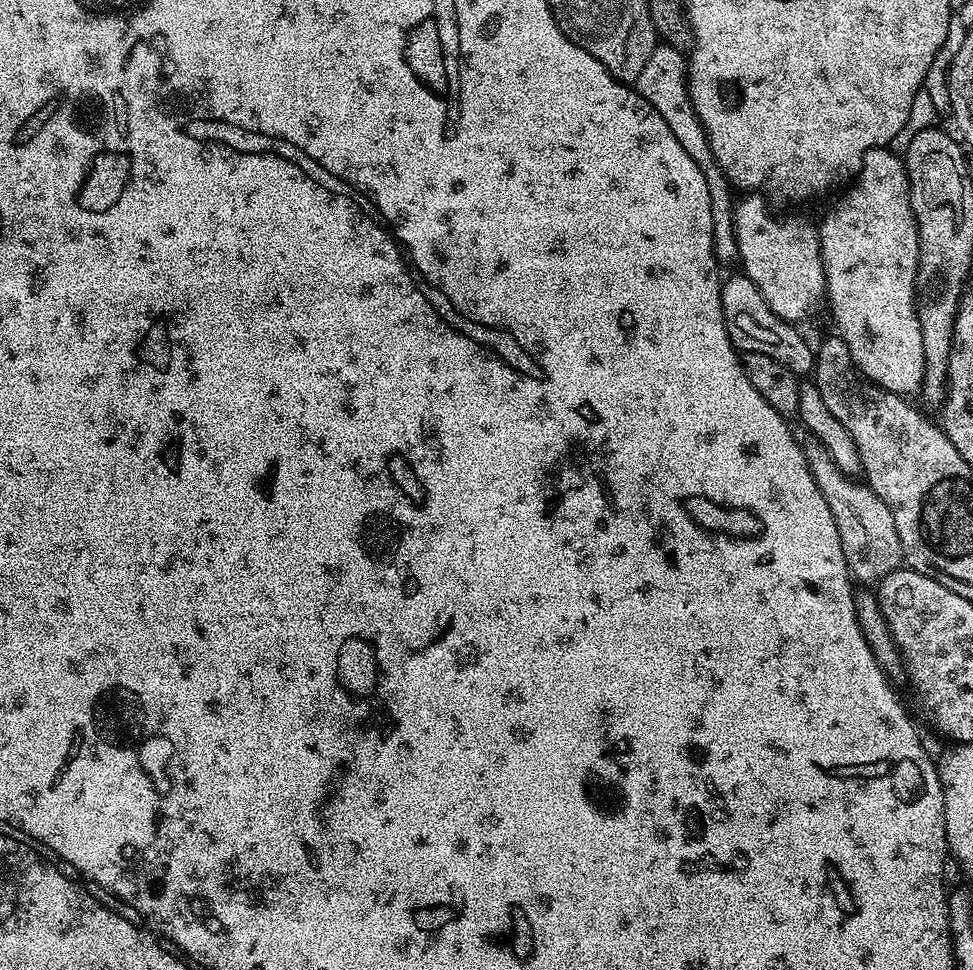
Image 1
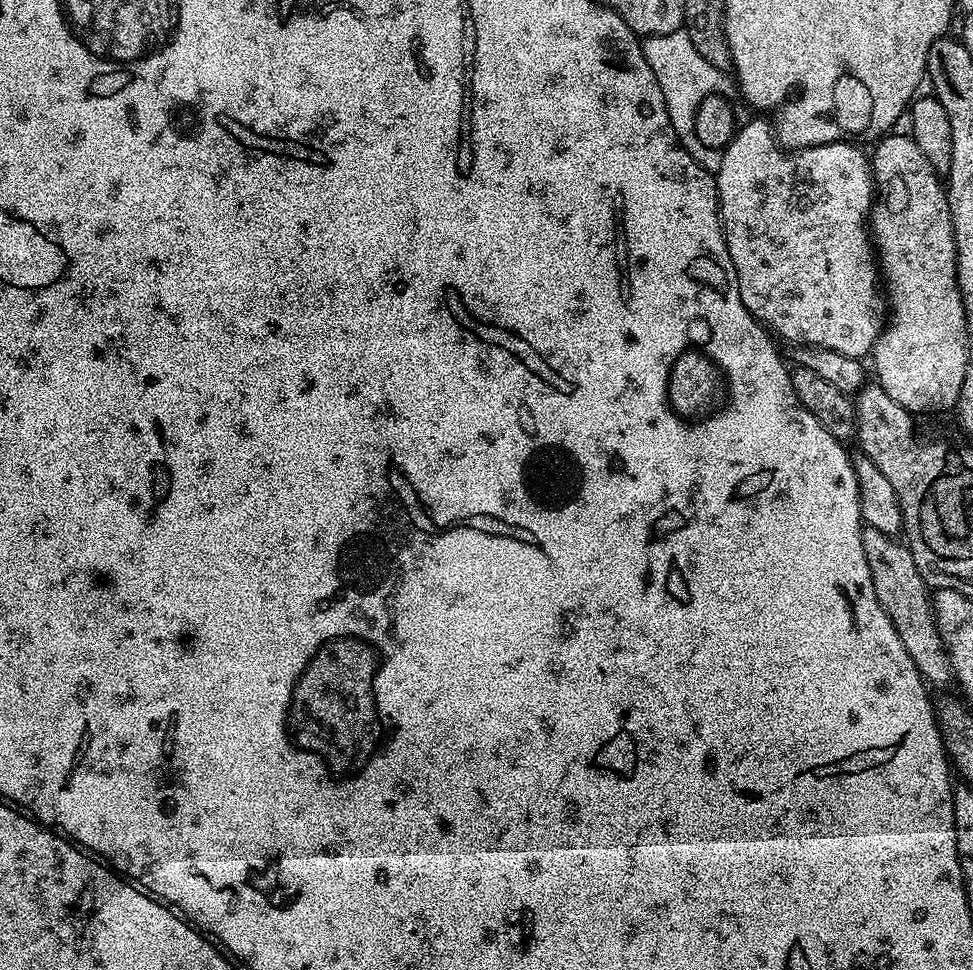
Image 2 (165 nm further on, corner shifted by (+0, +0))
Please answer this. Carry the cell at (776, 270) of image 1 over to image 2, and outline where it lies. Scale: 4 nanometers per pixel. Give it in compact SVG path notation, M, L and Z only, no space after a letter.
M752 120L749 124L743 124L741 123L735 129L735 135L723 149L722 166L714 176L720 224L724 227L724 241L730 250L730 258L734 262L738 294L742 298L742 306L755 320L760 321L769 333L775 334L777 337L780 335L782 339L789 340L792 346L825 348L826 350L838 350L838 354L847 356L867 357L886 323L886 300L882 295L882 277L878 271L876 249L870 235L874 185L869 153L863 152L860 149L863 147L859 143L847 140L830 142L822 146L785 150L781 148L773 125L769 121L767 124L764 120Z

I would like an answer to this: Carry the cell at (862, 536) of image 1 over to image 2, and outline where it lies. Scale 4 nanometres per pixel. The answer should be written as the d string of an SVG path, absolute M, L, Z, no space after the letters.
M865 527L862 531L862 550L866 550L866 562L870 562L870 578L874 578L874 594L878 594L882 610L886 610L890 622L894 622L898 638L902 638L902 646L906 646L906 654L914 658L914 666L918 666L921 676L929 685L948 683L951 685L954 680L952 659L944 649L936 625L929 586L922 578L922 574L918 574L918 566L914 566L914 558L907 543L901 542L895 536L882 534L882 530Z

